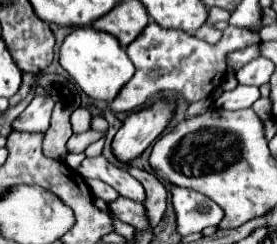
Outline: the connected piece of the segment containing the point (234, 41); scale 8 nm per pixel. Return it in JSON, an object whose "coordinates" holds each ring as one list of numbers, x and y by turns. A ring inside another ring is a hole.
{"coordinates":[[149,22,149,26,125,48,129,60,135,66,135,74,131,82,127,82,127,86,123,86,123,90,115,96,115,100,111,102,111,110,133,112,141,108,157,92,175,92,183,96,187,102,209,98,221,84,221,78,225,74,225,54,259,42,261,40,257,30,237,28,231,24,223,30,223,38,215,46,211,46,205,40,193,38,183,30,165,30,159,24],[205,68,211,72,205,72]]}

